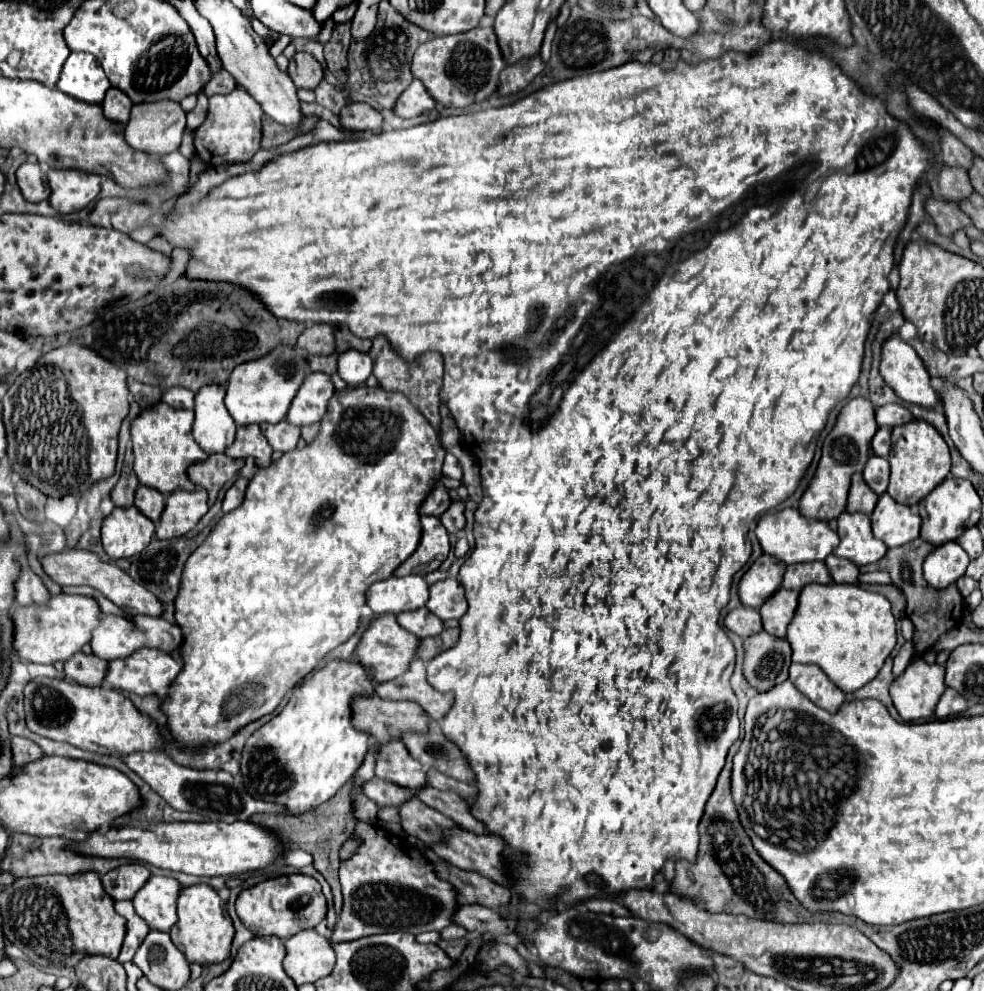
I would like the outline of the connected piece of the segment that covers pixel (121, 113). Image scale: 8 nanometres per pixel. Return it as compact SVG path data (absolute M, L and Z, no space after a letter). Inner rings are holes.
M109 88L101 106L103 106L103 112L105 112L107 118L111 118L115 122L121 122L121 124L129 122L129 112L131 112L133 102L119 88Z

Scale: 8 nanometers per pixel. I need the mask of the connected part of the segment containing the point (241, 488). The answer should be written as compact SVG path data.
M237 478L237 480L235 480L235 484L233 484L233 486L227 490L227 494L225 494L225 500L223 500L223 512L231 512L231 510L235 510L235 508L243 502L247 484L249 484L247 478Z

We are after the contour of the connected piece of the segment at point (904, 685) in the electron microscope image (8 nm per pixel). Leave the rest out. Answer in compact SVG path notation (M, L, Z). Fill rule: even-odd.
M915 656L889 688L899 716L907 722L933 716L943 690L943 666L927 664L921 656Z

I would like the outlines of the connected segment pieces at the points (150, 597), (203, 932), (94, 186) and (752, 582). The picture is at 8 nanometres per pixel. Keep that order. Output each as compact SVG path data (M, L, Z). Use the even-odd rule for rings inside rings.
M67 550L61 554L49 554L41 558L43 570L45 574L49 574L49 578L53 578L59 586L91 586L93 590L99 590L105 598L109 598L111 602L115 602L117 606L121 606L121 610L147 610L147 612L127 612L127 614L147 614L147 616L163 616L163 602L159 602L159 598L155 598L155 594L151 594L147 588L139 586L127 572L123 572L121 568L117 568L115 564L109 562L101 562L97 558L97 554L89 552L89 550Z
M195 884L189 888L183 888L179 894L179 920L171 928L171 940L173 944L187 956L187 962L191 964L215 964L223 962L231 954L231 940L235 936L235 928L231 918L225 914L223 900L219 894L207 886L207 884Z
M49 170L47 182L51 188L49 202L61 214L83 210L97 194L101 178L79 170Z
M759 556L739 582L739 600L747 608L759 608L763 602L779 590L785 574L785 564L773 556Z

